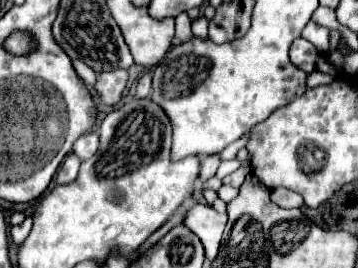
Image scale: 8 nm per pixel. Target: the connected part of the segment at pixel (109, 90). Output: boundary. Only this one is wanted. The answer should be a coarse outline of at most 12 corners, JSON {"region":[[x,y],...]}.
{"region":[[127,69],[97,73],[95,97],[115,107],[129,79]]}

